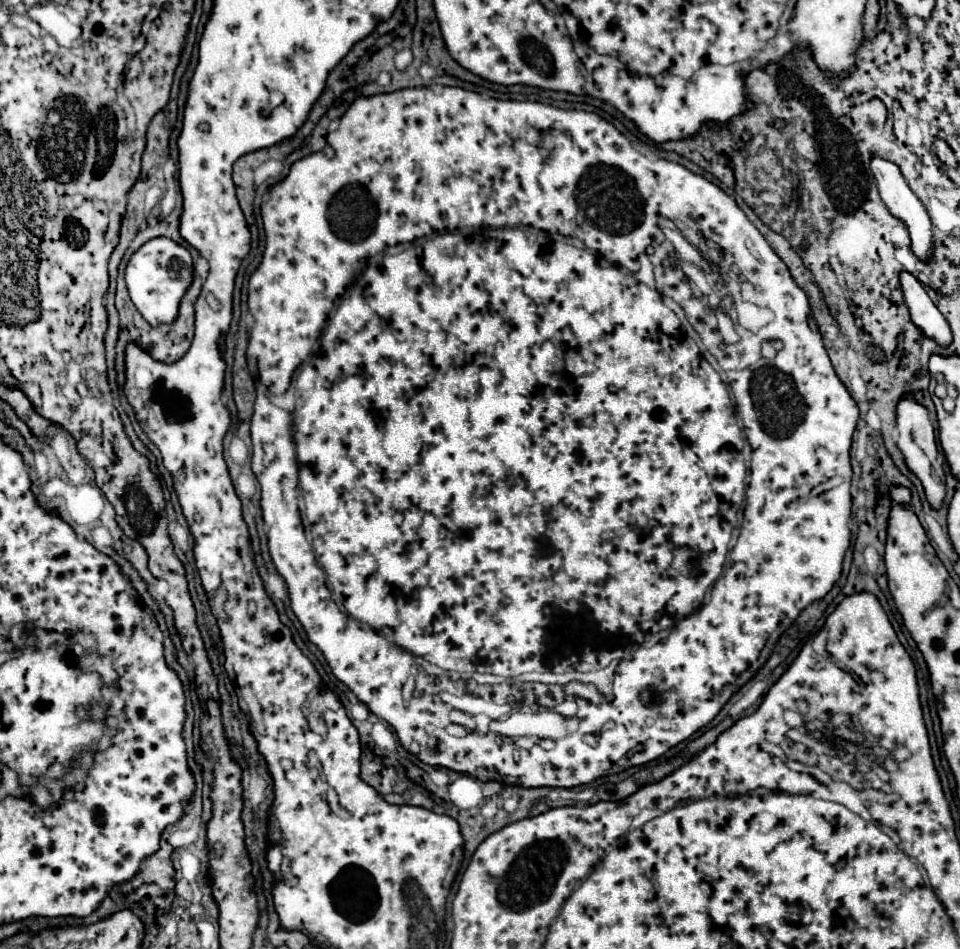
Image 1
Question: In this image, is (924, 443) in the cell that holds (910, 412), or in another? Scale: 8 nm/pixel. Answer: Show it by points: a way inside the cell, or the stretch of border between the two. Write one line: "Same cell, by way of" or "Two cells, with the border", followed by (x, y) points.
Same cell, by way of (917, 428)

